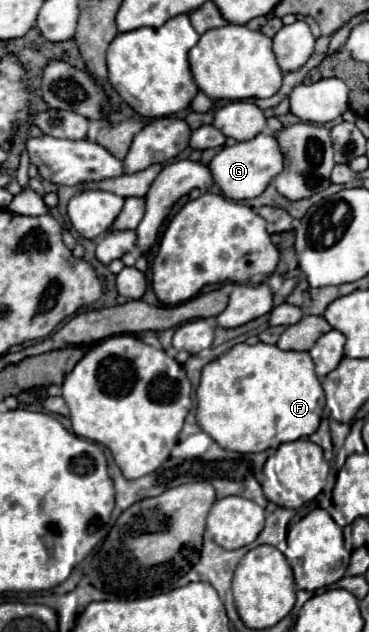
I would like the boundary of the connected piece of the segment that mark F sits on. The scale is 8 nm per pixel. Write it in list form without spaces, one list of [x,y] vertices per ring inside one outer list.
[[[239,343],[207,363],[197,387],[197,425],[223,449],[259,453],[317,431],[325,407],[323,387],[305,351],[281,351],[277,345]]]

